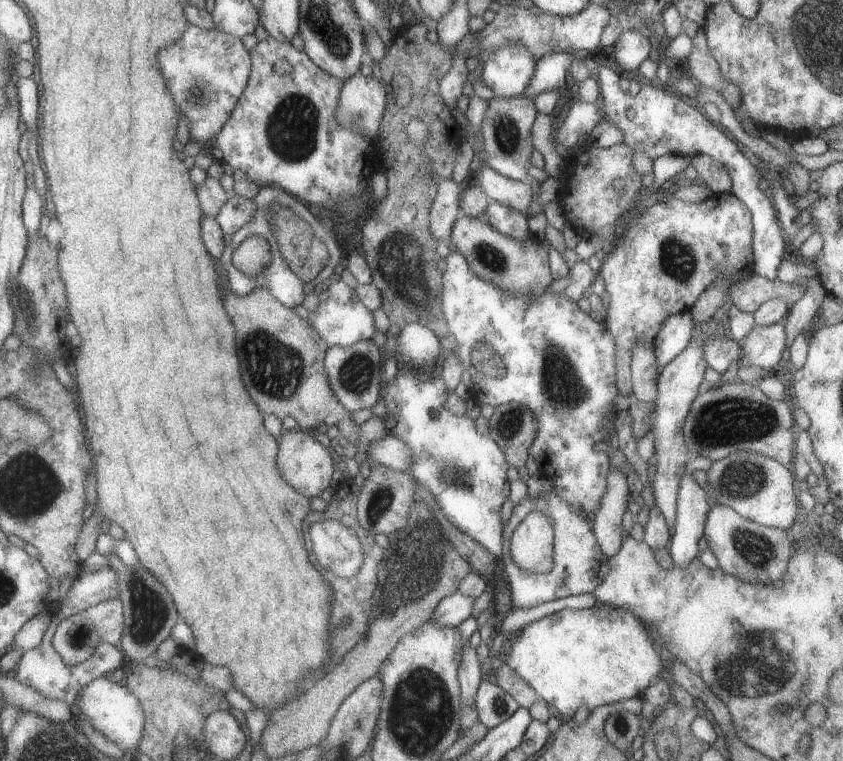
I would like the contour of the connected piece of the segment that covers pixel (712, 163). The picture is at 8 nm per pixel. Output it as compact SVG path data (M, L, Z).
M694 154L690 164L695 168L698 177L709 186L715 195L730 192L731 181L724 166L706 154Z

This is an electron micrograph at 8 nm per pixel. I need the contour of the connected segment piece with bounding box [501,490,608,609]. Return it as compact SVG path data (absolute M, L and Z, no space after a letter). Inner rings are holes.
M553 490L537 500L527 497L514 505L512 515L502 528L502 558L501 566L510 588L512 604L517 608L528 609L535 605L556 601L571 595L592 593L599 586L608 573L608 557L606 557L596 543L590 520L571 510L570 506ZM537 510L545 513L550 519L554 532L553 568L548 573L536 573L520 569L510 555L510 536L515 530L517 522L522 521L528 512Z

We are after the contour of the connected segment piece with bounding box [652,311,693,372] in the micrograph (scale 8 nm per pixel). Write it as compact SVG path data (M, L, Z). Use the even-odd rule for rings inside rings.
M688 311L668 316L662 322L657 336L652 340L658 372L691 342L692 328L692 318Z

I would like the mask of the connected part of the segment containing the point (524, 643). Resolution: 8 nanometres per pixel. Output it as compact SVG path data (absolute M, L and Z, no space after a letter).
M597 604L590 609L563 609L531 621L519 631L517 639L510 641L511 651L505 654L501 652L503 663L507 663L539 698L554 706L567 719L571 719L575 710L581 706L591 712L601 705L642 696L642 692L663 671L659 653L655 652L651 643L654 636L648 633L632 612L607 604Z

